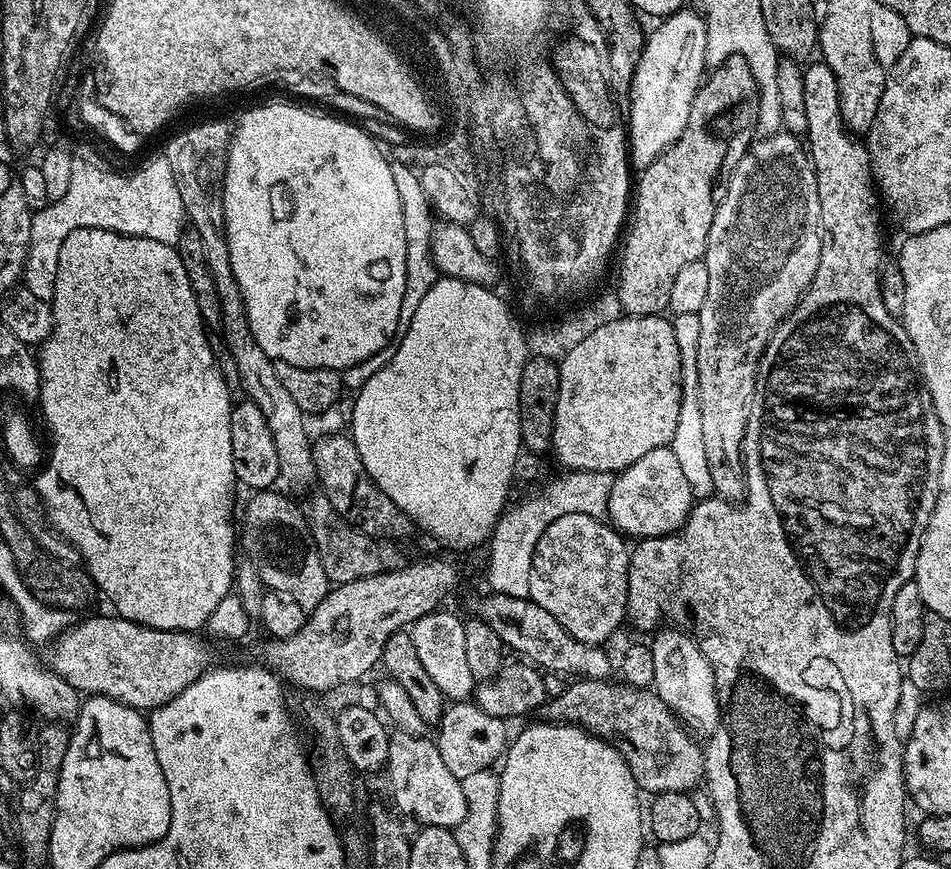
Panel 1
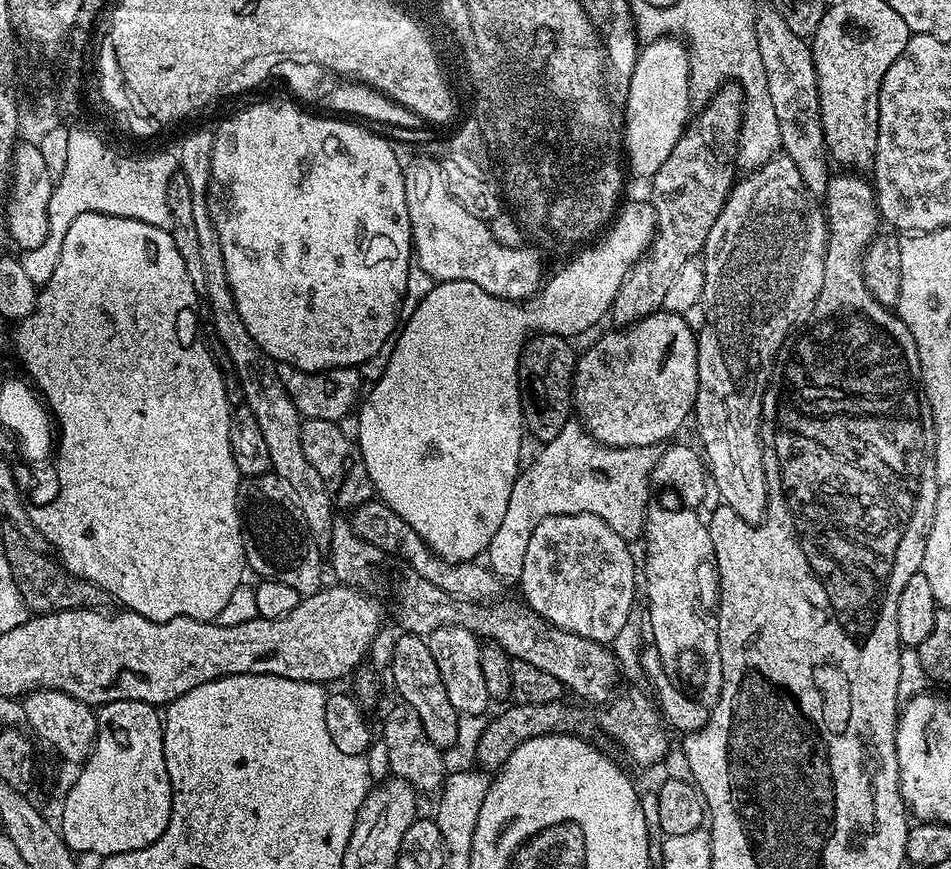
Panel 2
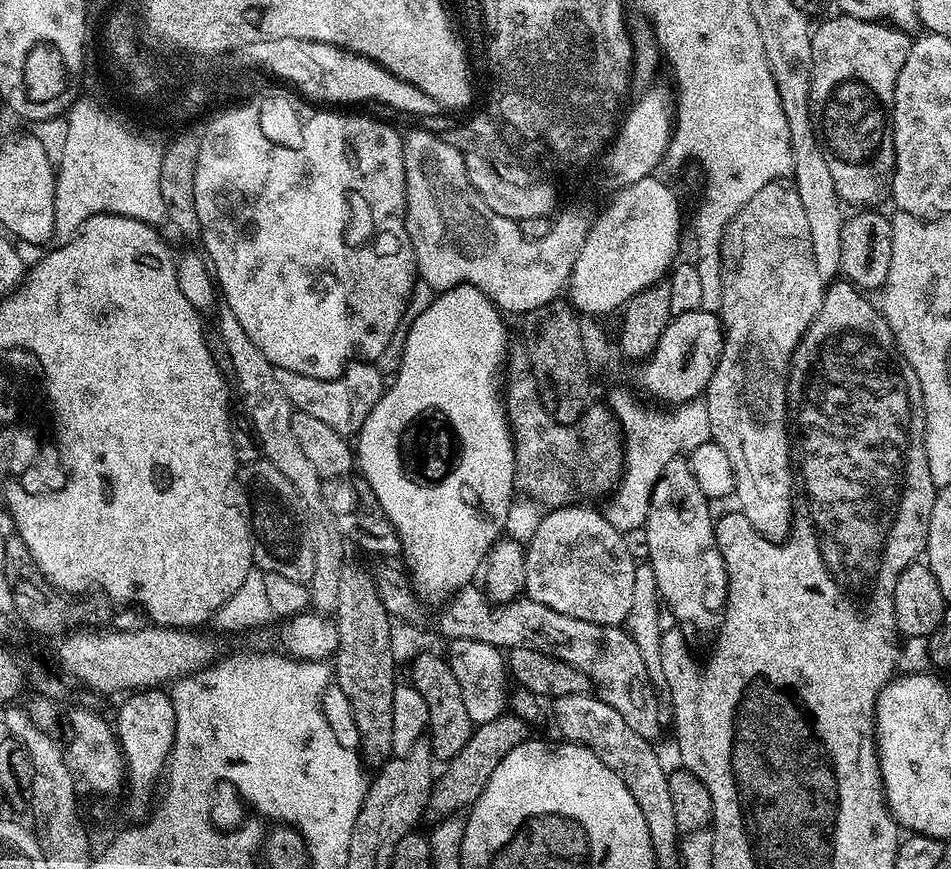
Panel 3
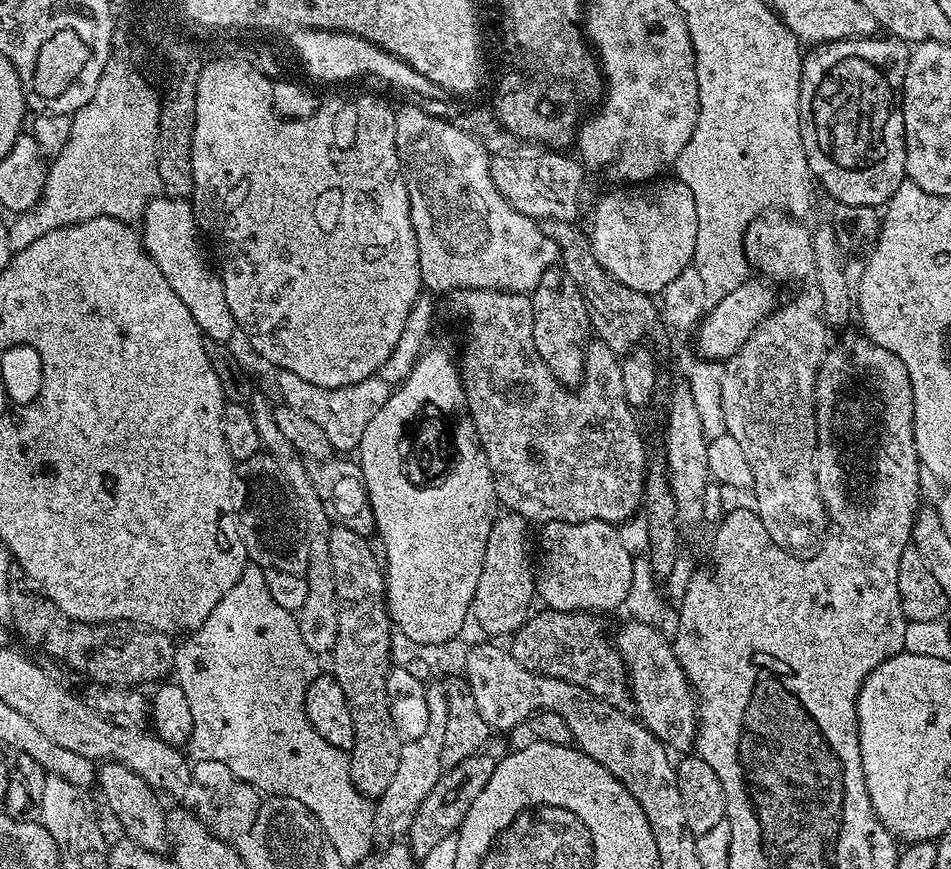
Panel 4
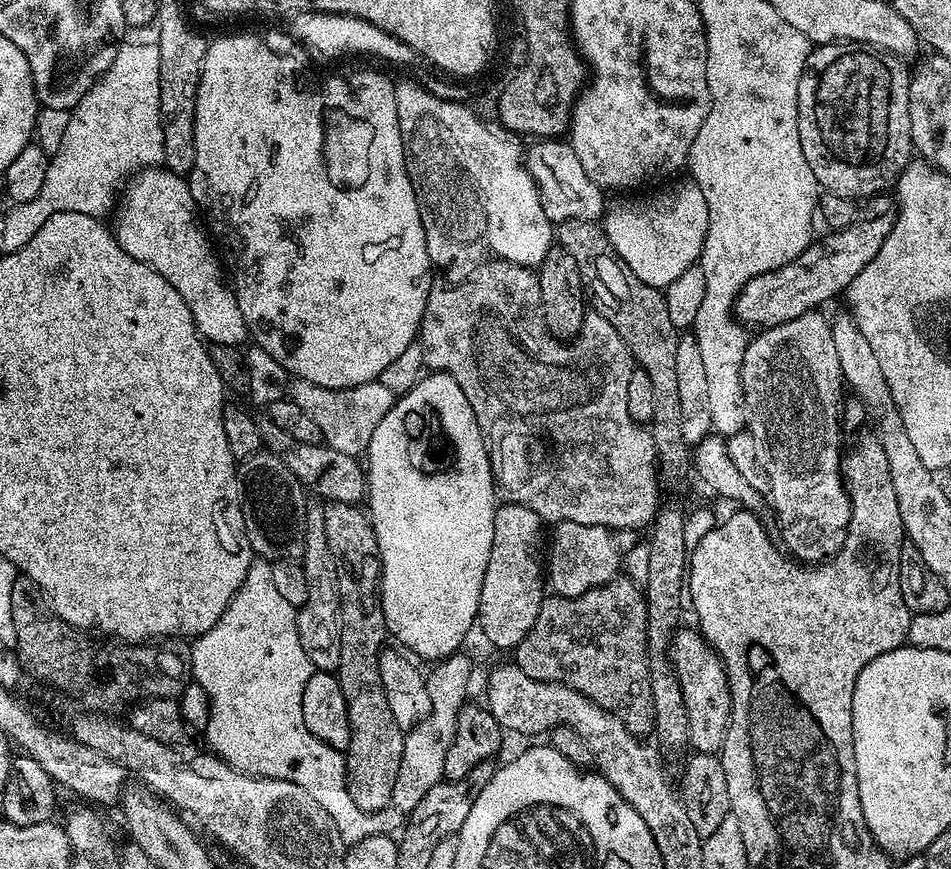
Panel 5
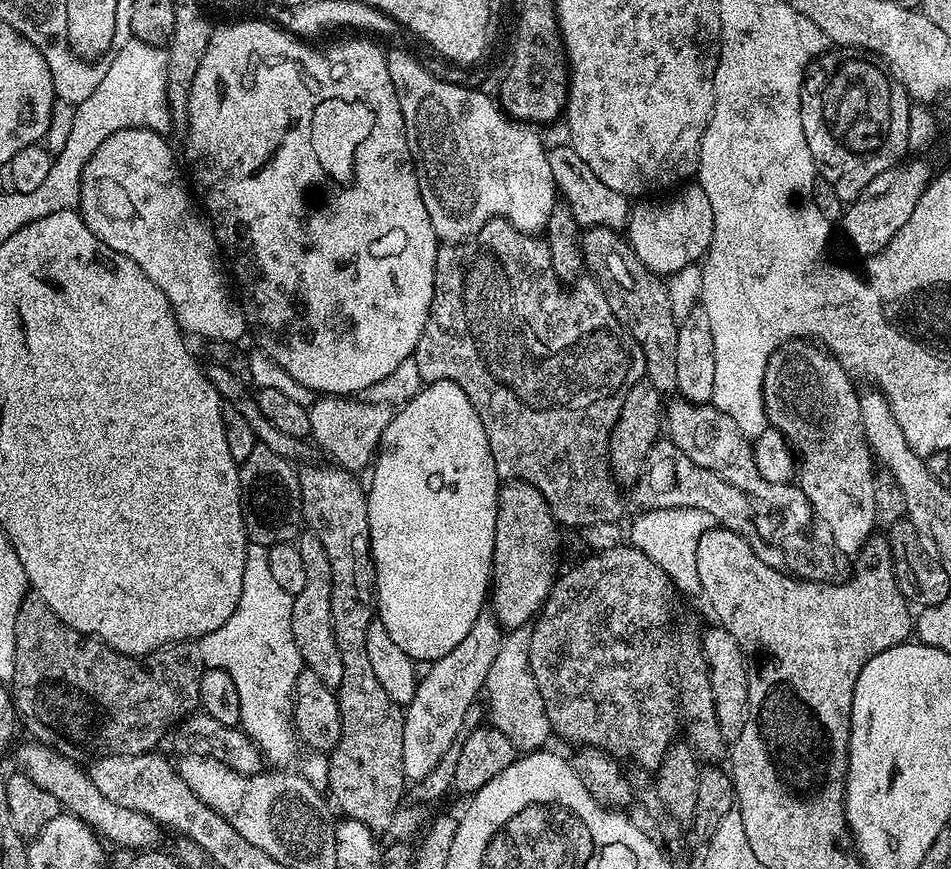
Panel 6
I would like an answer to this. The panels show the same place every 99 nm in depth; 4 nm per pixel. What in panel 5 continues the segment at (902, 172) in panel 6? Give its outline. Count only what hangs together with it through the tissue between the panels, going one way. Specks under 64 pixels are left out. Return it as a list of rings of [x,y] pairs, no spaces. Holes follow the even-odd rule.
[[[877,194],[867,204],[868,209],[865,212],[863,209],[862,215],[852,224],[829,231],[820,248],[819,243],[813,242],[786,266],[752,278],[736,296],[735,315],[745,325],[757,324],[757,329],[763,330],[817,311],[824,306],[820,304],[834,299],[839,292],[840,295],[847,293],[854,278],[858,278],[858,274],[862,274],[862,270],[866,270],[868,263],[878,254],[896,221],[898,204],[891,195]]]

